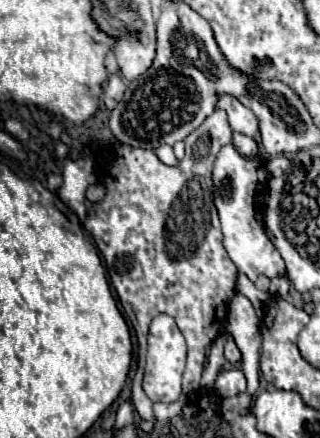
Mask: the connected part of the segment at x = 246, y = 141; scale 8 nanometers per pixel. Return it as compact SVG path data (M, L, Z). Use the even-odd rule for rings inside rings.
M239 132L233 134L231 144L233 144L233 146L235 146L243 156L255 156L255 154L259 152L257 142L255 142L251 136L245 136L245 134L239 134Z

